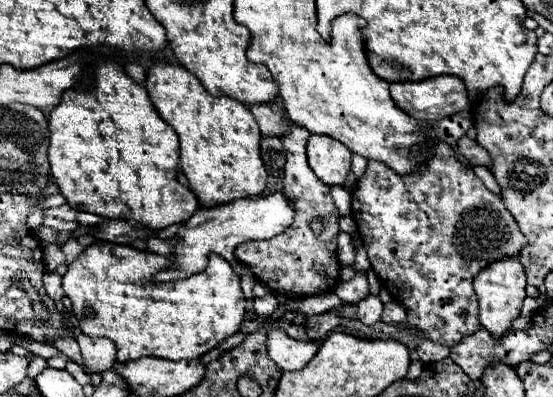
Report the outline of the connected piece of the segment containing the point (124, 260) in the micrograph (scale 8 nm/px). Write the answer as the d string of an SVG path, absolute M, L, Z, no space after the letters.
M97 240L87 246L75 262L69 264L67 274L63 276L65 296L73 302L73 312L79 316L79 328L87 336L105 336L117 346L117 360L127 362L131 358L157 356L170 360L199 359L205 352L215 348L221 340L235 334L241 326L247 302L241 290L241 276L235 274L231 264L213 254L209 266L201 274L193 274L183 280L173 282L155 282L155 274L171 266L169 256L159 256L155 252L137 250L131 246L121 246L105 240Z

